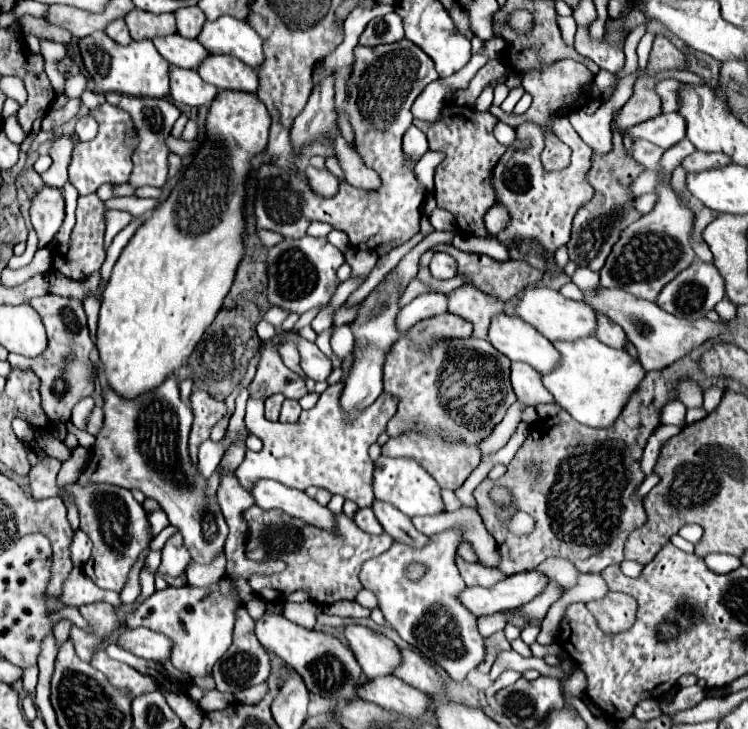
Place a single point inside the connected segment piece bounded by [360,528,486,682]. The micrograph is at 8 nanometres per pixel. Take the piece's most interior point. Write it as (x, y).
(426, 613)

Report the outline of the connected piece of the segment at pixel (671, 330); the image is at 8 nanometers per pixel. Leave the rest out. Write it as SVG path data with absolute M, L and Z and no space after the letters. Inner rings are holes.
M600 288L596 292L584 292L584 296L586 296L586 302L592 304L592 308L596 308L598 312L604 312L610 320L614 320L616 324L622 326L628 340L636 346L636 350L640 354L640 364L642 364L644 372L668 368L670 364L674 364L676 360L680 360L682 356L692 352L692 348L698 348L706 340L718 338L720 334L728 332L728 324L730 324L726 320L712 322L708 318L682 320L682 318L676 318L676 316L664 312L658 304L648 302L648 300L638 300L624 290Z

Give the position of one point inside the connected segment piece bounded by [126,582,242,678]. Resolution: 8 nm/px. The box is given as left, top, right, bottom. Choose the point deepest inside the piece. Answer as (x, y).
(199, 621)

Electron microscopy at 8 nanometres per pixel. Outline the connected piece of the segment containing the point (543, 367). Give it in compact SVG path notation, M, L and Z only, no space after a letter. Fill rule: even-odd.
M494 316L486 338L500 354L526 362L540 374L550 372L560 358L548 338L516 316Z

